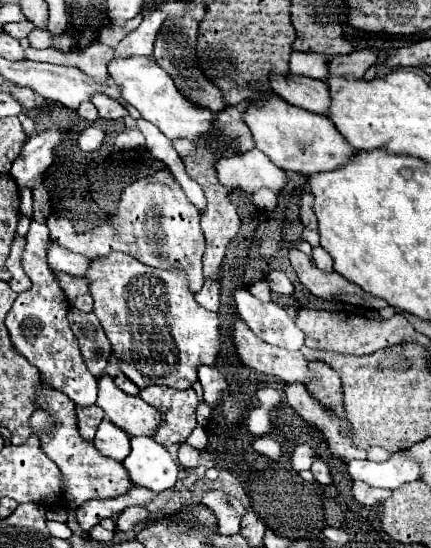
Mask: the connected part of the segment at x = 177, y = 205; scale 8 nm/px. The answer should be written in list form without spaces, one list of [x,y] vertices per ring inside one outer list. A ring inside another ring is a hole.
[[[168,167],[158,169],[146,179],[134,181],[132,187],[126,187],[118,201],[116,213],[106,221],[100,221],[90,231],[78,233],[70,219],[58,215],[50,215],[46,225],[50,229],[50,239],[56,245],[80,253],[88,259],[102,259],[112,251],[122,251],[150,267],[180,267],[186,271],[190,289],[194,293],[202,289],[204,235],[200,229],[200,211],[188,201],[186,193]]]

